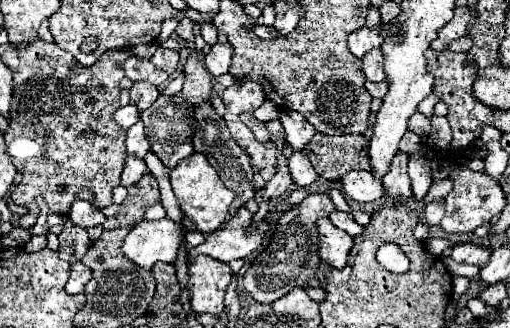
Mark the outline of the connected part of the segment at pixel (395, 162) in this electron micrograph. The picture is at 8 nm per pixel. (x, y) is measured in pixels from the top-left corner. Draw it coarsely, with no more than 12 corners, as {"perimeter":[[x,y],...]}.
{"perimeter":[[396,153],[390,171],[382,177],[390,201],[412,197],[406,173],[408,155]]}

